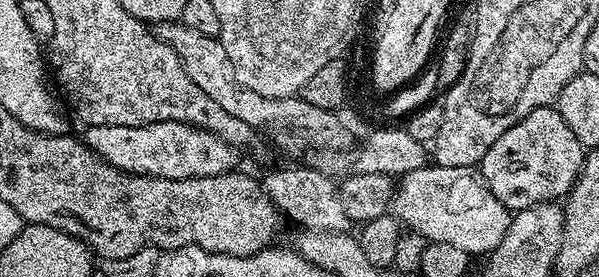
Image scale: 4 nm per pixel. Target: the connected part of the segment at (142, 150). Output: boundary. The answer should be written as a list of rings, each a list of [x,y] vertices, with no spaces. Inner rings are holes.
[[[155,120],[148,126],[112,126],[95,124],[85,129],[84,142],[104,162],[116,166],[125,172],[137,176],[155,176],[156,178],[204,178],[225,172],[235,171],[239,167],[239,153],[224,138],[212,134],[207,128],[193,128],[191,124],[181,124],[171,120]]]

